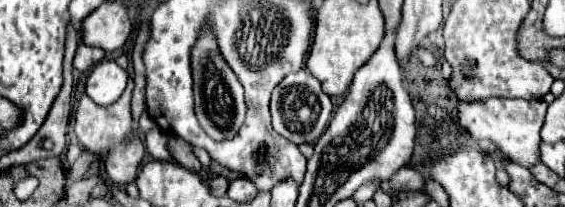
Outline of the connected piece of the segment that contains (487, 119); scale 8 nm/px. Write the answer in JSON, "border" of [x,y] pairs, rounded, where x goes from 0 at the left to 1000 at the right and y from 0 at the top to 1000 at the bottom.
{"border":[[[865,473],[862,493],[819,502],[812,493],[812,589],[841,676],[869,676],[880,725],[890,734],[904,783],[929,812],[958,783],[958,609],[965,580],[968,493],[965,483],[897,483],[897,473]]]}

